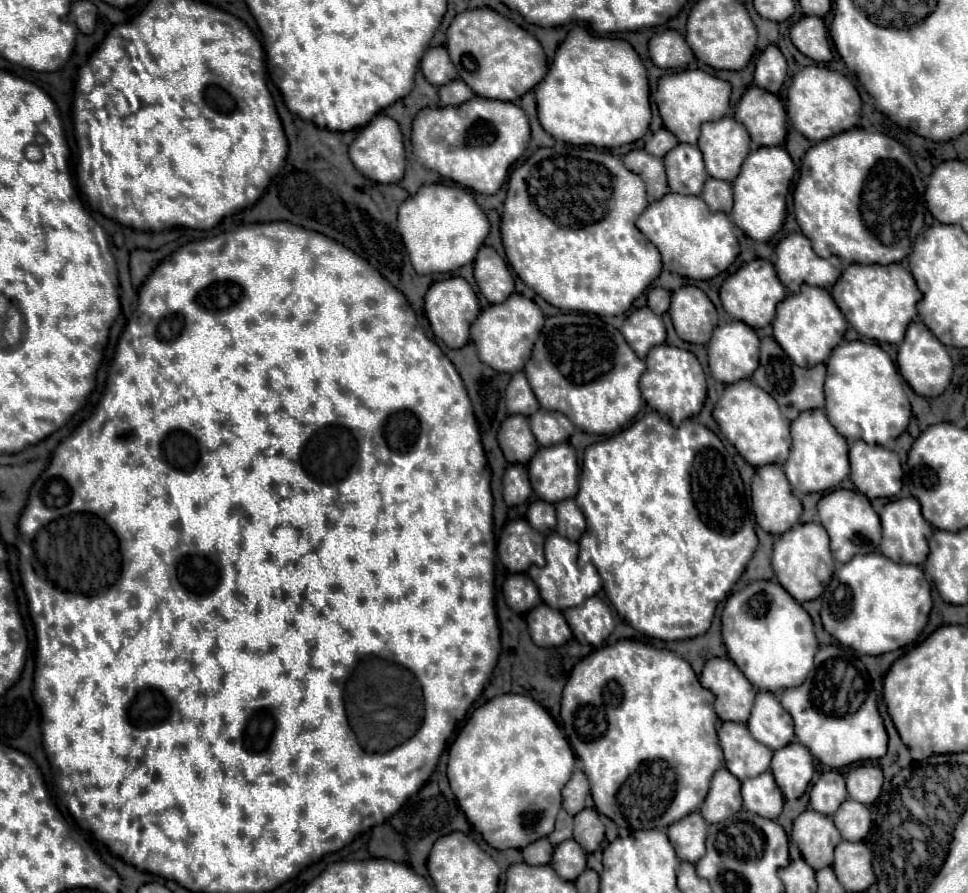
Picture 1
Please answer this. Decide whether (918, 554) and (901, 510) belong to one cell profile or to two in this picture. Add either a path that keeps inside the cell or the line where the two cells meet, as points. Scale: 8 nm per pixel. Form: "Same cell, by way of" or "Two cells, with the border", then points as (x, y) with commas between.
Same cell, by way of (915, 538)

